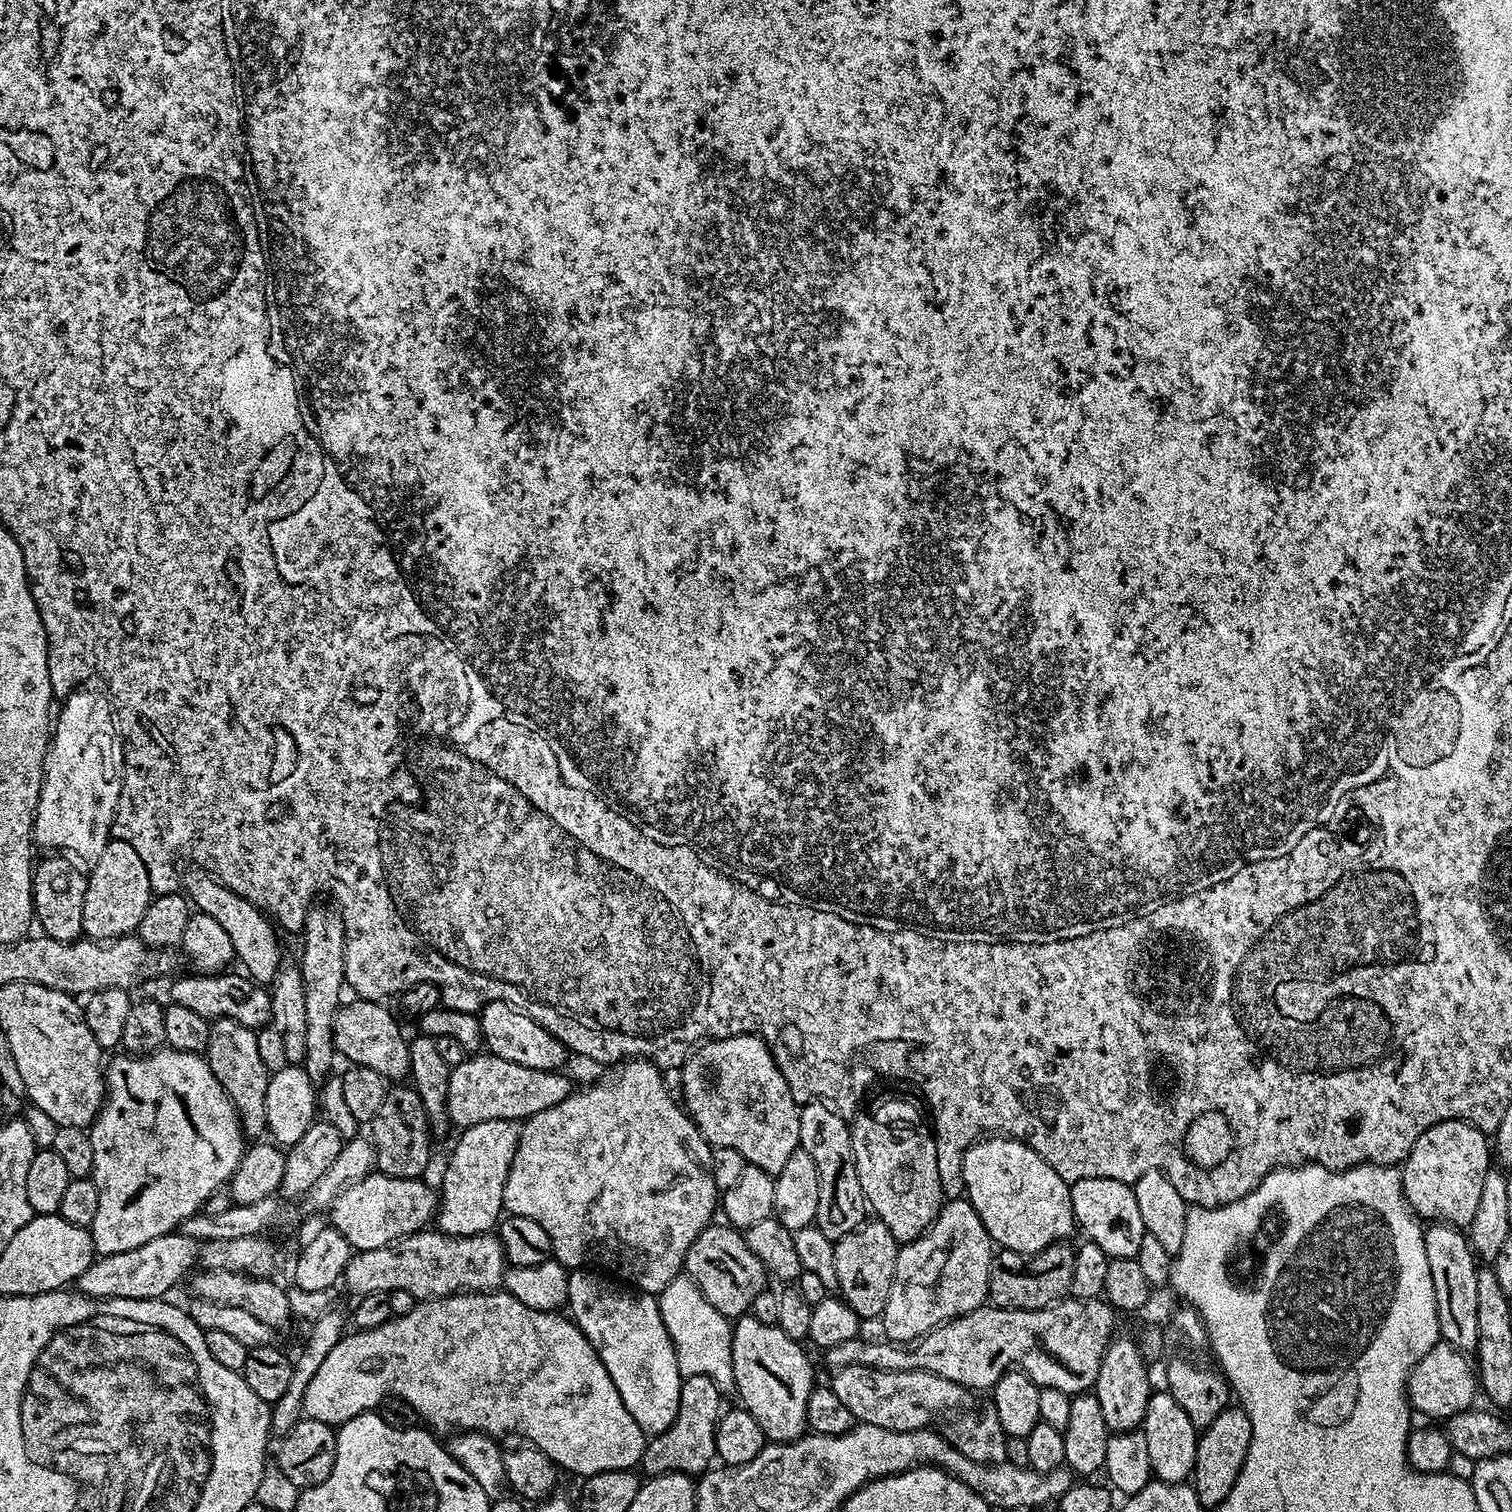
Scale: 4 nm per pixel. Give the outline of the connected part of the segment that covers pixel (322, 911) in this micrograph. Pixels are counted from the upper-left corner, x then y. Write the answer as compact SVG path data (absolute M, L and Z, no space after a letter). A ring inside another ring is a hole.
M313 906L308 909L308 916L304 919L302 937L304 936L304 953L300 956L298 967L304 978L304 993L306 994L306 1054L302 1065L304 1073L310 1077L313 1084L320 1086L329 1079L332 1067L338 1061L336 1043L334 1042L334 1018L341 1007L340 991L345 991L344 978L344 922L341 913L335 907L319 908Z

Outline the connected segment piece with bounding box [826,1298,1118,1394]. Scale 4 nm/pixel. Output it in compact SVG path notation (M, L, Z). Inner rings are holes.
M1065 1298L1059 1304L1051 1304L1049 1308L1039 1308L1038 1310L981 1306L964 1316L957 1316L956 1319L949 1320L947 1324L933 1328L931 1332L927 1332L915 1341L912 1347L904 1342L879 1344L876 1340L857 1338L850 1342L842 1342L842 1346L827 1349L826 1356L832 1363L833 1369L857 1364L887 1372L929 1372L938 1374L965 1390L971 1390L971 1388L991 1390L1005 1372L1017 1368L1019 1371L1025 1372L1040 1389L1053 1388L1069 1394L1084 1394L1095 1385L1098 1378L1102 1358L1106 1354L1108 1345L1114 1339L1112 1327L1115 1326L1116 1319L1118 1316L1112 1305L1103 1299L1073 1300Z

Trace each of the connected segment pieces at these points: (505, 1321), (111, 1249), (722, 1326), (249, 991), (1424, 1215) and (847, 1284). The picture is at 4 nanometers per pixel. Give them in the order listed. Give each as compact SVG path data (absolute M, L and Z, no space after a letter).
M493 1290L491 1292L456 1292L452 1296L445 1296L435 1300L421 1300L415 1304L409 1312L401 1312L393 1315L392 1319L382 1322L377 1328L368 1330L352 1330L345 1334L340 1341L322 1358L322 1366L318 1366L318 1374L314 1374L312 1381L304 1391L303 1415L310 1420L326 1422L333 1426L343 1426L350 1422L350 1418L363 1416L379 1409L389 1397L405 1400L416 1411L417 1417L429 1429L437 1433L455 1433L457 1430L466 1432L483 1432L485 1436L501 1438L507 1432L513 1432L513 1437L528 1440L534 1446L538 1446L552 1459L557 1469L573 1472L576 1476L589 1476L595 1478L604 1472L623 1472L637 1467L644 1459L644 1445L646 1435L639 1428L614 1382L603 1365L602 1358L596 1352L594 1346L587 1340L572 1318L562 1315L559 1311L540 1311L524 1305L505 1290Z
M167 1046L159 1052L147 1054L127 1054L128 1056L116 1056L106 1068L106 1100L100 1115L96 1117L96 1123L91 1125L90 1135L94 1146L94 1166L90 1179L100 1188L98 1194L98 1214L91 1226L92 1244L96 1247L100 1256L110 1254L122 1254L122 1250L134 1250L134 1246L142 1246L142 1242L150 1242L150 1238L164 1236L167 1232L179 1229L180 1224L186 1218L195 1216L203 1209L204 1204L215 1191L225 1187L231 1181L246 1151L246 1137L236 1114L236 1108L232 1105L232 1099L222 1090L218 1078L214 1078L214 1070L210 1070L207 1059L198 1052L180 1052L176 1048Z
M681 1274L666 1286L666 1290L658 1296L662 1321L666 1324L666 1330L676 1346L677 1365L680 1367L681 1377L702 1374L708 1376L720 1388L721 1393L728 1394L734 1388L734 1366L732 1365L732 1329L729 1317L718 1314L714 1306L710 1304L702 1294L702 1290L688 1279L687 1275Z
M232 970L223 974L191 974L172 984L171 1003L187 1006L194 1014L202 1014L209 1022L230 1018L242 1022L242 1026L257 1030L265 1027L272 1018L272 997L265 985L257 984L247 975L235 976Z
M1447 1120L1430 1126L1402 1161L1402 1186L1408 1207L1421 1221L1466 1226L1478 1210L1482 1182L1490 1167L1490 1140L1473 1124Z
M869 1219L858 1230L846 1234L834 1243L834 1274L838 1274L839 1295L858 1314L861 1321L868 1322L883 1317L886 1298L890 1298L890 1286L894 1282L896 1263L900 1249L894 1234L881 1220Z

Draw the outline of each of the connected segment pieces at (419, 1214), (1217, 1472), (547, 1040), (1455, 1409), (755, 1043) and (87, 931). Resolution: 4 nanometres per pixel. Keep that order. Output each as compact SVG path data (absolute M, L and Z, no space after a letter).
M369 1174L363 1180L350 1184L343 1191L337 1193L336 1200L333 1201L330 1209L331 1227L338 1229L356 1252L378 1250L378 1246L386 1246L393 1240L400 1240L403 1236L427 1229L438 1211L438 1192L433 1185L431 1188L430 1185L423 1184L424 1182L420 1178L411 1180L410 1178Z
M1239 1406L1224 1408L1222 1414L1218 1414L1218 1418L1199 1433L1190 1483L1198 1494L1201 1509L1215 1510L1228 1497L1230 1490L1234 1490L1234 1482L1238 1482L1238 1474L1242 1474L1242 1462L1246 1462L1251 1437L1252 1423Z
M493 998L478 1013L482 1044L491 1055L506 1058L506 1062L518 1062L518 1066L530 1066L543 1072L563 1069L570 1052L548 1029L544 1029L536 1018L529 1017L516 1008L511 1008L507 999Z
M1443 1342L1435 1344L1408 1374L1408 1402L1417 1413L1437 1416L1437 1421L1447 1421L1459 1412L1469 1411L1478 1400L1478 1372L1473 1361L1454 1346Z
M756 1034L712 1038L697 1048L700 1049L689 1055L678 1072L680 1084L684 1087L682 1104L697 1130L709 1145L730 1144L749 1164L773 1174L780 1172L790 1154L800 1147L800 1108L782 1070L774 1062L772 1049Z
M109 839L91 868L92 872L87 873L88 885L82 906L84 936L89 940L111 942L120 936L133 935L154 898L150 878L142 858L138 858L138 850L134 850L134 846L125 840Z

